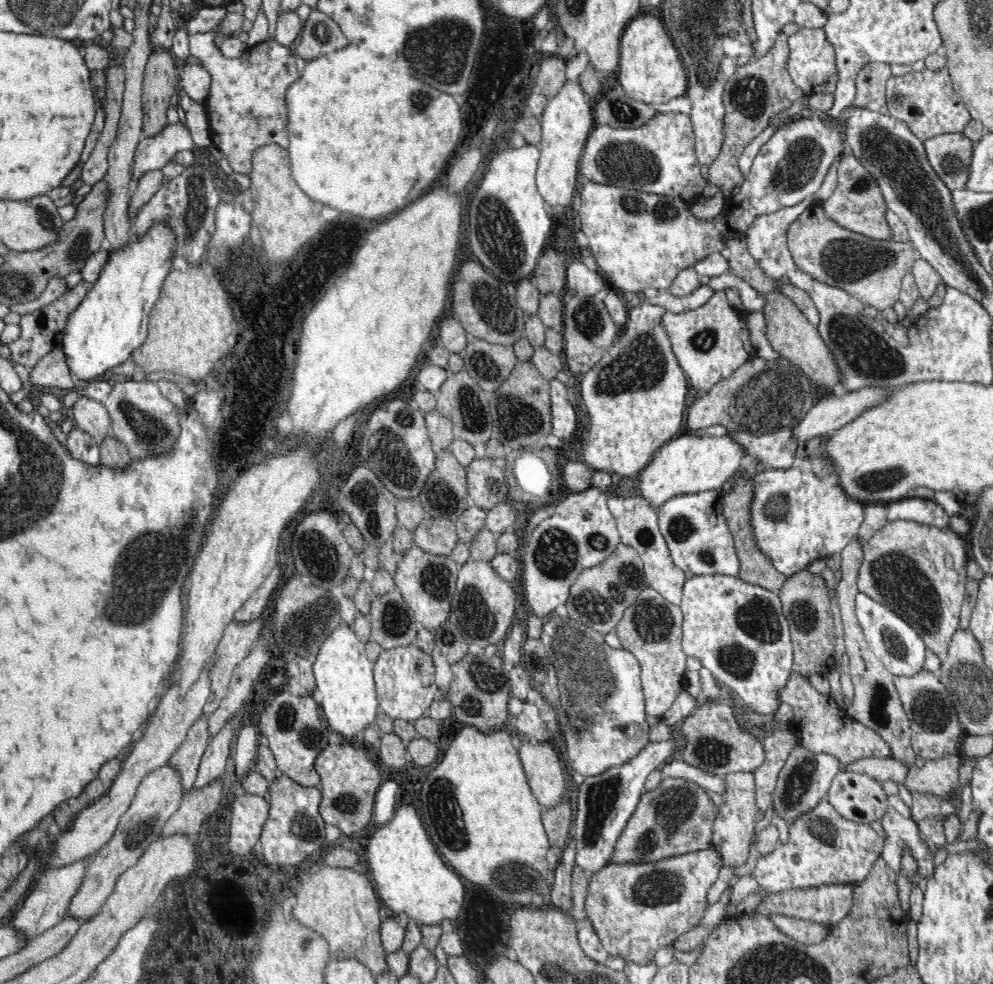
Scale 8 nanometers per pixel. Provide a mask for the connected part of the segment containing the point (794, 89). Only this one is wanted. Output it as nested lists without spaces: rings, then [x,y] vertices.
[[[778,32],[774,46],[764,55],[740,66],[724,86],[724,142],[718,158],[708,166],[708,181],[717,187],[723,186],[722,194],[725,199],[732,194],[738,194],[739,186],[744,182],[745,176],[738,168],[738,158],[742,156],[744,148],[758,134],[769,128],[775,112],[786,110],[792,106],[792,102],[801,99],[803,90],[792,80],[787,67],[787,38],[785,33]]]

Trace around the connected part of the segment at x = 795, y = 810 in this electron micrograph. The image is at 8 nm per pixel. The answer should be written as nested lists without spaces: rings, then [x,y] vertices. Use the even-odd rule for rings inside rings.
[[[800,744],[794,745],[771,795],[772,807],[780,820],[784,820],[788,826],[800,814],[810,813],[823,799],[827,799],[827,790],[832,784],[832,778],[839,773],[840,766],[833,754],[814,754]]]

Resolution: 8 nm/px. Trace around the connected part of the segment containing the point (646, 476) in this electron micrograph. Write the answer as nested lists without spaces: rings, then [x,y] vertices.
[[[696,433],[682,434],[680,437],[666,442],[656,453],[651,462],[635,476],[635,486],[639,496],[644,497],[654,508],[662,506],[666,500],[674,498],[674,496],[680,496],[680,494],[698,494],[704,492],[704,490],[722,491],[722,484],[730,476],[746,469],[746,467],[743,467],[743,462],[747,458],[747,454],[739,443],[736,443],[730,435],[725,433],[720,436],[710,436],[704,433],[701,433],[700,436]]]

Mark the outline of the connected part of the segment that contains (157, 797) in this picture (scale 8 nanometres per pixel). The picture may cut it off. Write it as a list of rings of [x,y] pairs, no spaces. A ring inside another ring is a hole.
[[[172,765],[161,766],[142,779],[131,808],[120,818],[116,833],[104,847],[90,857],[89,870],[80,882],[80,888],[72,896],[66,917],[86,922],[99,911],[117,879],[137,864],[146,848],[161,838],[168,818],[178,811],[184,793],[180,773]]]

